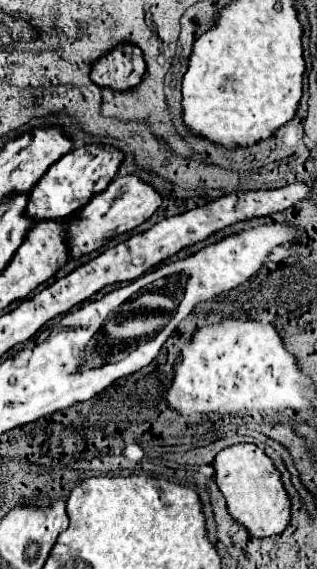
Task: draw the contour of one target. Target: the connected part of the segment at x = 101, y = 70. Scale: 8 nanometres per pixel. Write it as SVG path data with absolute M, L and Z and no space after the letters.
M119 45L115 51L101 57L97 65L93 65L91 79L99 87L113 91L131 91L139 87L143 73L145 59L141 49L135 45Z

